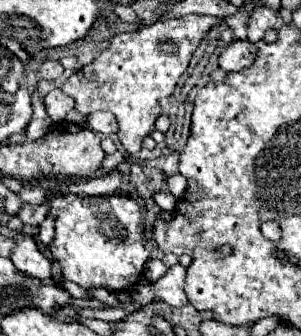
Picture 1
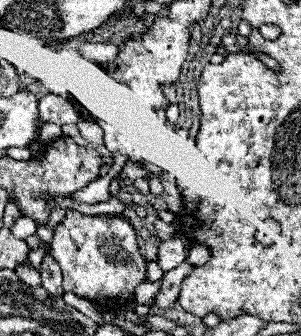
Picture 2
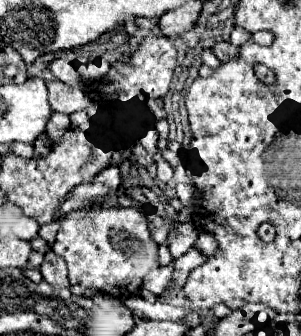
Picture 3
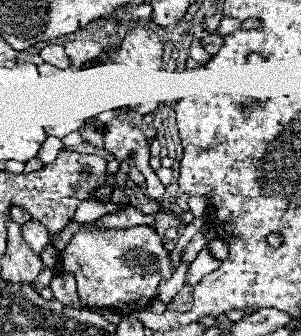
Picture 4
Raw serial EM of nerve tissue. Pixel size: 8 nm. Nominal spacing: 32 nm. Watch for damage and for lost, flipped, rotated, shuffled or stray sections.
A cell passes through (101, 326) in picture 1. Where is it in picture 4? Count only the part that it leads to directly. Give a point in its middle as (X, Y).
(131, 334)

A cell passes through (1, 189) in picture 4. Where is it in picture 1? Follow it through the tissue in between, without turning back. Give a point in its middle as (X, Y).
(68, 152)

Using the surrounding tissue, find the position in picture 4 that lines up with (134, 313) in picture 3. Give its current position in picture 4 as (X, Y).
(144, 325)

